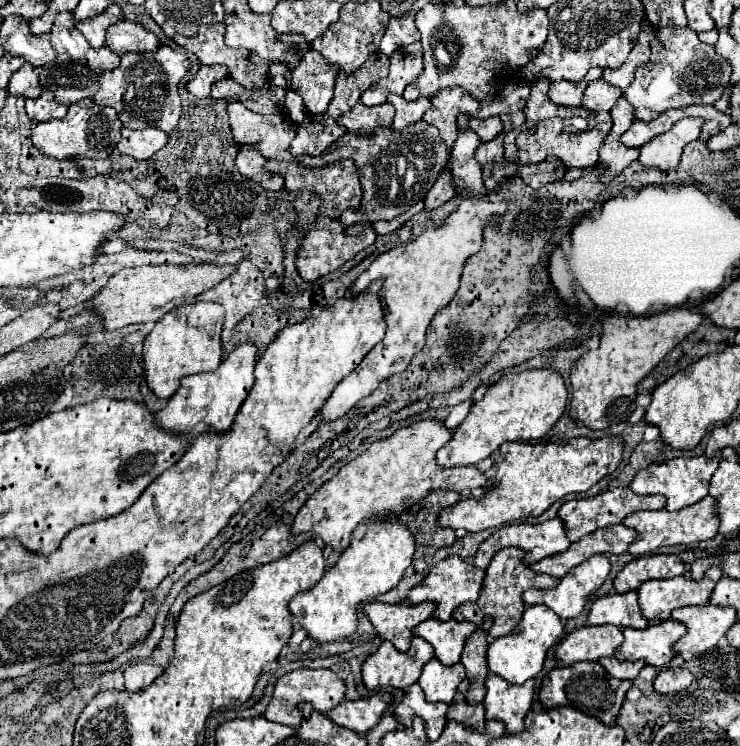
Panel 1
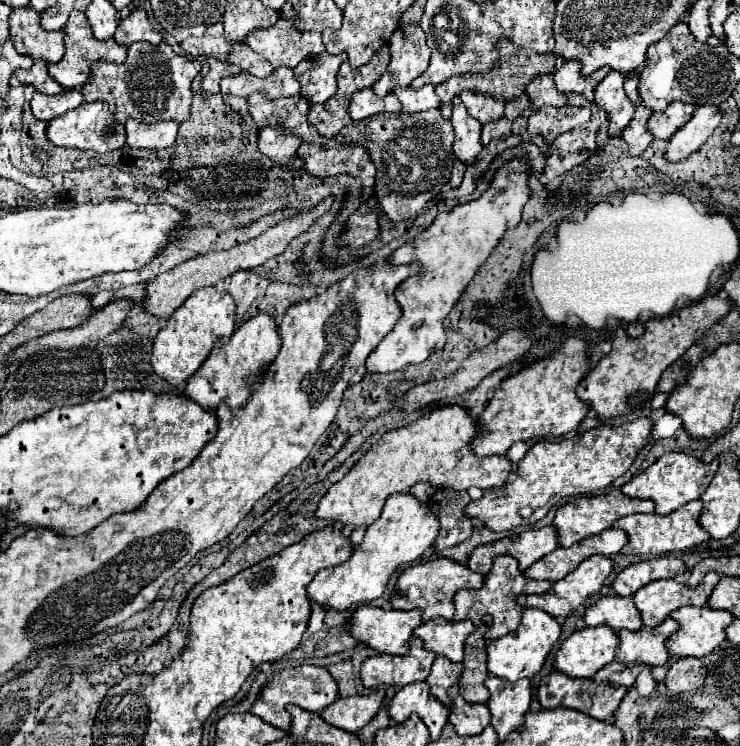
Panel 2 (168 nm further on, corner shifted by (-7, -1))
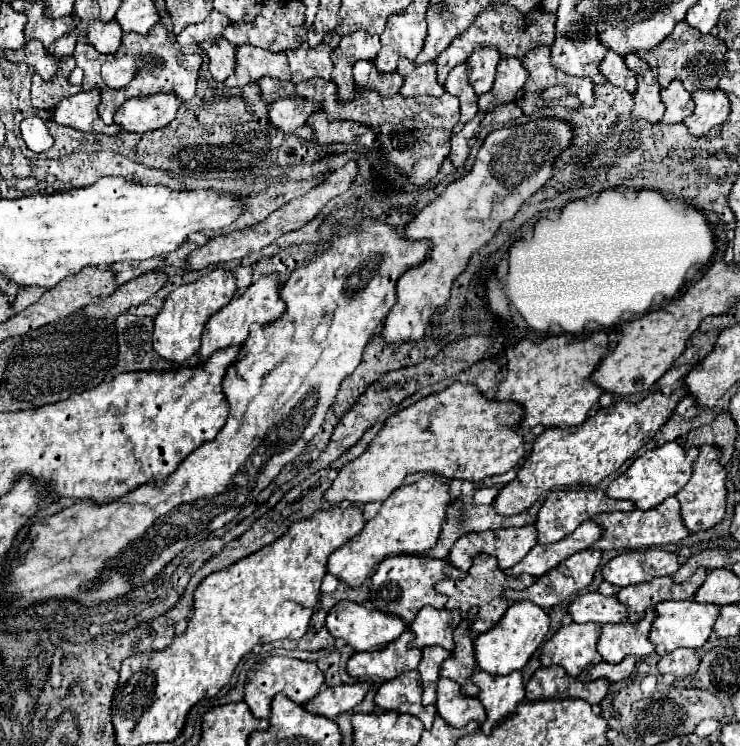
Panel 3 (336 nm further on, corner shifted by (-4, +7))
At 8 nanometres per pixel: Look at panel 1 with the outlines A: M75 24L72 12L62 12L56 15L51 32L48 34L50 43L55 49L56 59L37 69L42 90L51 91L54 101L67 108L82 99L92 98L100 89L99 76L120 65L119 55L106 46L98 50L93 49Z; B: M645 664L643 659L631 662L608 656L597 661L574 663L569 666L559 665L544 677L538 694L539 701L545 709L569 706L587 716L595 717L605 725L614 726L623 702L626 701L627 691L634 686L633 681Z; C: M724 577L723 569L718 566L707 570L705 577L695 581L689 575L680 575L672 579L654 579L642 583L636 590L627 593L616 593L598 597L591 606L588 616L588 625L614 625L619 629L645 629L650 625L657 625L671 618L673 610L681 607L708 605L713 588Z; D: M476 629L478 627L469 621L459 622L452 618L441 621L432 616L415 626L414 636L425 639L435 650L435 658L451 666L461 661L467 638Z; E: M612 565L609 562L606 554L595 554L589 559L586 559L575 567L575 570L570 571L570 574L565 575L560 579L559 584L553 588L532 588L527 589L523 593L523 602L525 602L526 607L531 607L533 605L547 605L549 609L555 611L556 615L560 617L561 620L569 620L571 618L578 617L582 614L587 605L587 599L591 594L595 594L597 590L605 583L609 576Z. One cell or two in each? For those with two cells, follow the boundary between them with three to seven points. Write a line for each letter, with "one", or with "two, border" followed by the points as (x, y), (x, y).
A: one
B: two, border (598, 660), (612, 676), (632, 681)
C: two, border (636, 589), (640, 612), (650, 624)
D: one
E: one

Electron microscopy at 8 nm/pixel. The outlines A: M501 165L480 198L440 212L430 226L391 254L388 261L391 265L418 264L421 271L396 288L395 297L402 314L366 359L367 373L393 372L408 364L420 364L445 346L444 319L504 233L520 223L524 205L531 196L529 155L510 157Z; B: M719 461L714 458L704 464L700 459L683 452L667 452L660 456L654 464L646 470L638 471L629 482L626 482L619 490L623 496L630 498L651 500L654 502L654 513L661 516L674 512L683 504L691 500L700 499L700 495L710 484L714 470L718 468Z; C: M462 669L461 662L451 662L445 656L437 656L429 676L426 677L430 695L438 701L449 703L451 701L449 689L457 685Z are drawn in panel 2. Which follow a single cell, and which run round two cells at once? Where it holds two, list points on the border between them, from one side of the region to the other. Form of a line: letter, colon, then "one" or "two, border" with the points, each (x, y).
A: one
B: one
C: one

